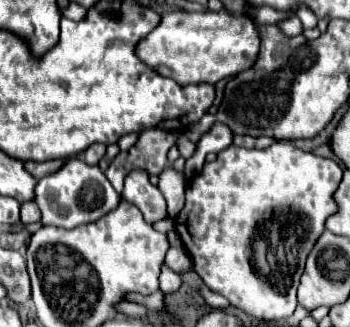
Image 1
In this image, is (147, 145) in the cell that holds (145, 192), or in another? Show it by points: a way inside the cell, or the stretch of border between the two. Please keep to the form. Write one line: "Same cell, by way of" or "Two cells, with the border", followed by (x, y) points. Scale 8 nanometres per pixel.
Two cells, with the border (121, 194), (122, 190), (124, 189), (125, 177), (133, 169), (146, 169), (151, 175)

